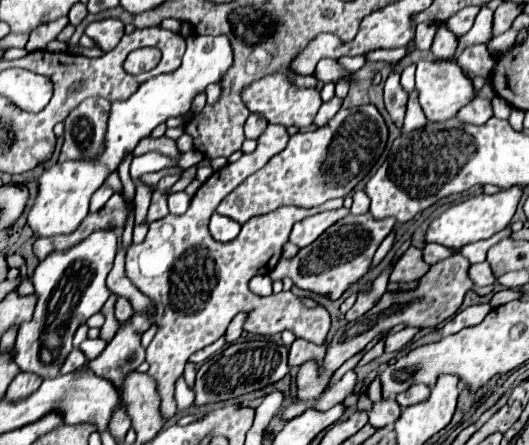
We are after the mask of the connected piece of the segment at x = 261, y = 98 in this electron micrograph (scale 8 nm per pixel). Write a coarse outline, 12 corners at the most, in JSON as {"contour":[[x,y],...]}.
{"contour":[[282,74],[244,88],[250,112],[270,124],[310,128],[322,106],[312,88]]}

